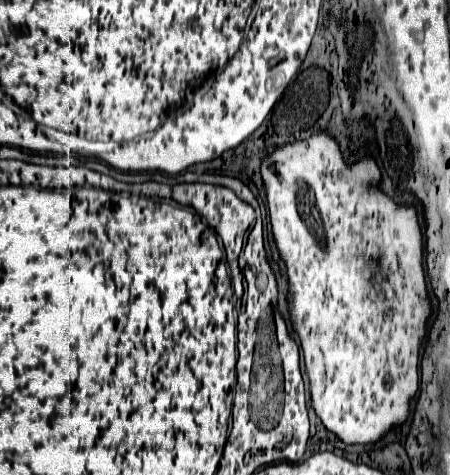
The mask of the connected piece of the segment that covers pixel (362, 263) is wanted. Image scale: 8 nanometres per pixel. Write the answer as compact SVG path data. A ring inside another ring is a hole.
M325 132L315 134L307 140L287 144L283 148L277 148L261 168L263 182L267 188L267 206L269 206L269 220L273 228L273 236L279 248L281 258L287 266L287 278L289 278L289 304L291 304L291 320L293 326L301 338L301 348L305 354L305 366L309 372L311 382L311 402L317 412L317 416L323 420L325 428L333 434L337 434L345 444L367 444L377 442L381 436L385 436L395 424L401 424L407 420L409 414L409 400L415 396L419 388L419 346L421 338L425 336L425 320L429 316L429 300L427 300L427 281L424 269L424 239L422 228L417 222L417 210L413 205L395 204L391 198L387 198L383 192L375 188L381 174L377 164L371 158L365 158L363 162L355 164L353 168L343 164L341 152L337 142L327 136ZM381 284L391 284L393 298L385 296L385 290L379 288Z

